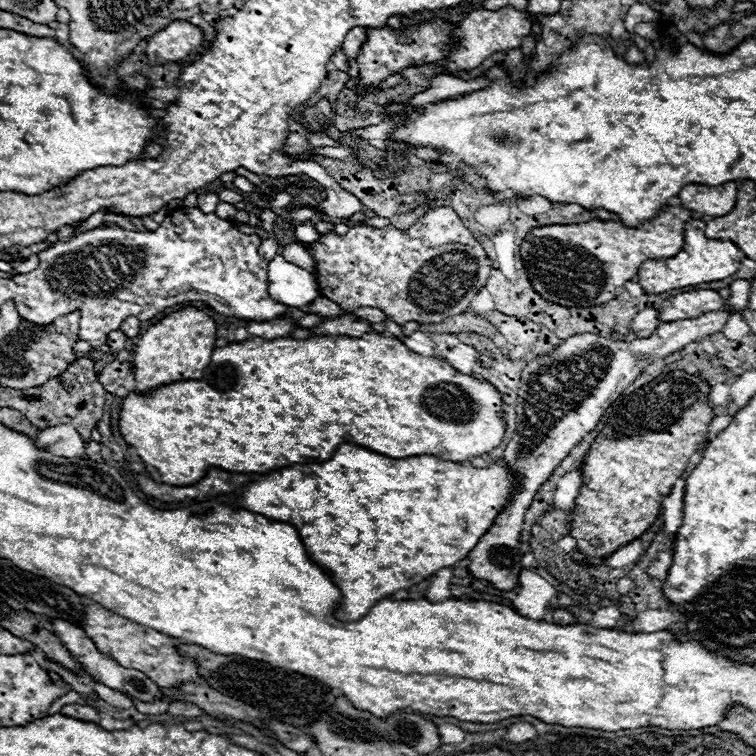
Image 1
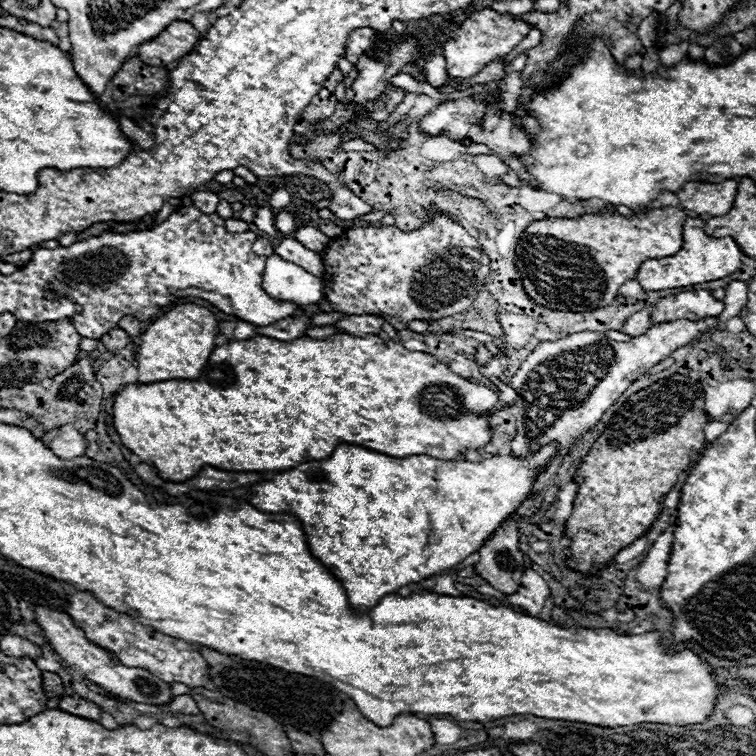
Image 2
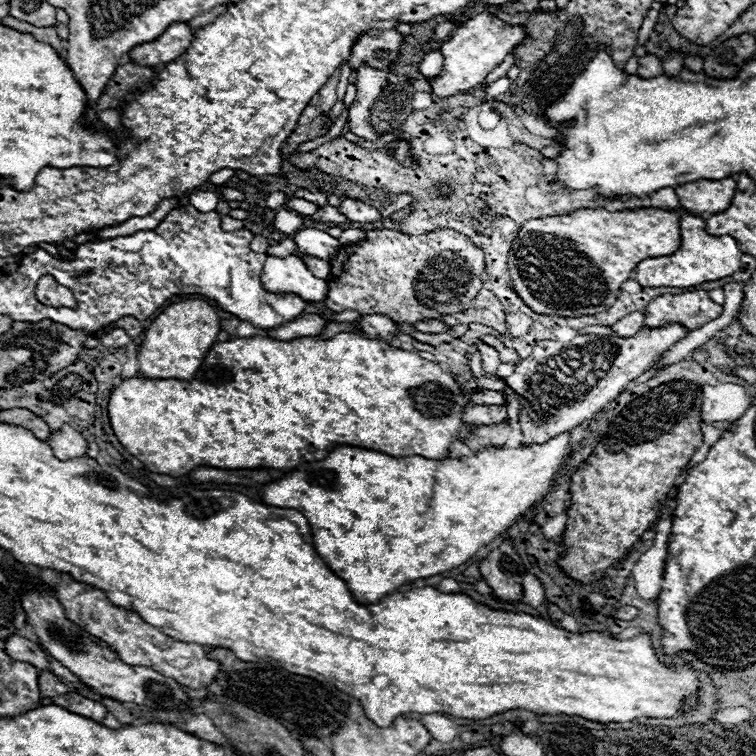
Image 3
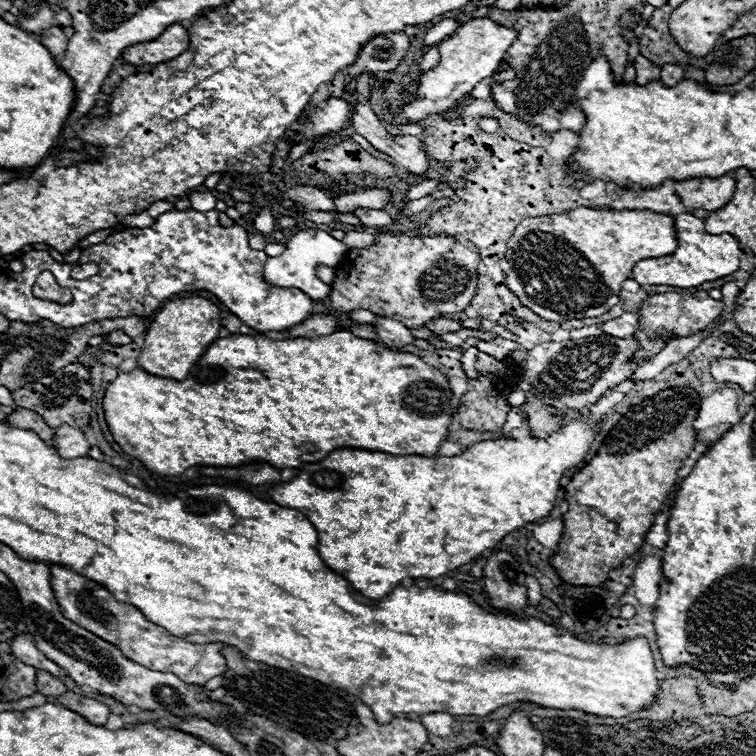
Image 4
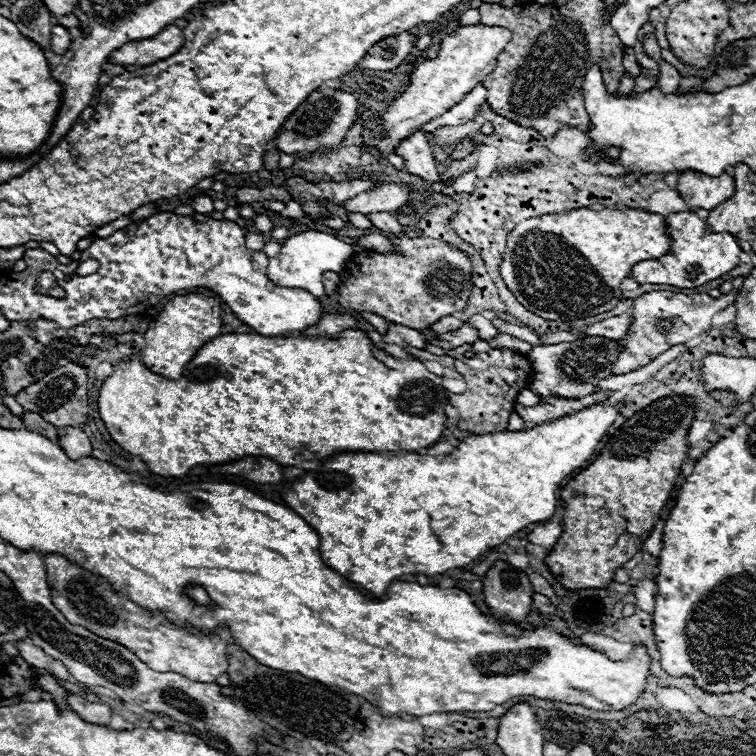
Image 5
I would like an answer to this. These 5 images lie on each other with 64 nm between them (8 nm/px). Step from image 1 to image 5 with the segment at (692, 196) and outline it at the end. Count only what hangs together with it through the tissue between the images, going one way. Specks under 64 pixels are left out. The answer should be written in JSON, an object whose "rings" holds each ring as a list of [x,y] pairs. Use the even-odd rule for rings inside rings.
{"rings":[[[684,170],[678,178],[676,190],[684,196],[688,208],[712,210],[716,204],[728,200],[734,194],[734,178],[722,172],[720,176],[706,176],[694,170]]]}

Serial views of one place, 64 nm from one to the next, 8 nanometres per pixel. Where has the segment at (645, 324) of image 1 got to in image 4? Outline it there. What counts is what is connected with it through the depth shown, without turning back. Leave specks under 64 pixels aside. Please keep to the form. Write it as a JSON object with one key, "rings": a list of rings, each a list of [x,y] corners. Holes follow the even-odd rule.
{"rings":[[[626,312],[620,318],[602,322],[600,328],[608,336],[614,336],[614,338],[630,338],[636,332],[636,328],[638,328],[638,314],[636,312]]]}

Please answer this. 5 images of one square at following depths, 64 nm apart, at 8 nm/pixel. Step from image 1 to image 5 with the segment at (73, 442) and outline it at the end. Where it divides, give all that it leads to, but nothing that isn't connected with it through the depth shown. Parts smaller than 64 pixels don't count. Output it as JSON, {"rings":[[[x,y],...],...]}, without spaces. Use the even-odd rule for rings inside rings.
{"rings":[[[62,428],[58,432],[58,444],[64,448],[68,458],[88,458],[92,456],[92,442],[80,428]]]}

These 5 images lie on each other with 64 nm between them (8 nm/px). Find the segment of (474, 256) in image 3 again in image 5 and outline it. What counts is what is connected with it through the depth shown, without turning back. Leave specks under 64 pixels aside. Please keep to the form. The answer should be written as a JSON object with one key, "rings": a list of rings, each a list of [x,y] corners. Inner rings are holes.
{"rings":[[[398,236],[392,242],[404,250],[404,256],[378,254],[374,250],[352,254],[346,264],[350,278],[340,282],[336,296],[342,306],[366,310],[386,318],[390,324],[400,324],[416,330],[428,328],[440,318],[464,310],[472,288],[472,264],[466,254],[446,242],[426,236]]]}

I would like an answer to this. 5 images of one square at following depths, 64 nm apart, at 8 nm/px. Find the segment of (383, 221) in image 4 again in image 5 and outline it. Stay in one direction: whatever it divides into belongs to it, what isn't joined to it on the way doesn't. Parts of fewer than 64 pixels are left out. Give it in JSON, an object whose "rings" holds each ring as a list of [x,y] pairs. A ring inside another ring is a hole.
{"rings":[[[376,212],[376,214],[368,216],[368,218],[382,232],[388,232],[388,234],[394,234],[394,236],[400,236],[404,232],[404,226],[390,212]]]}

